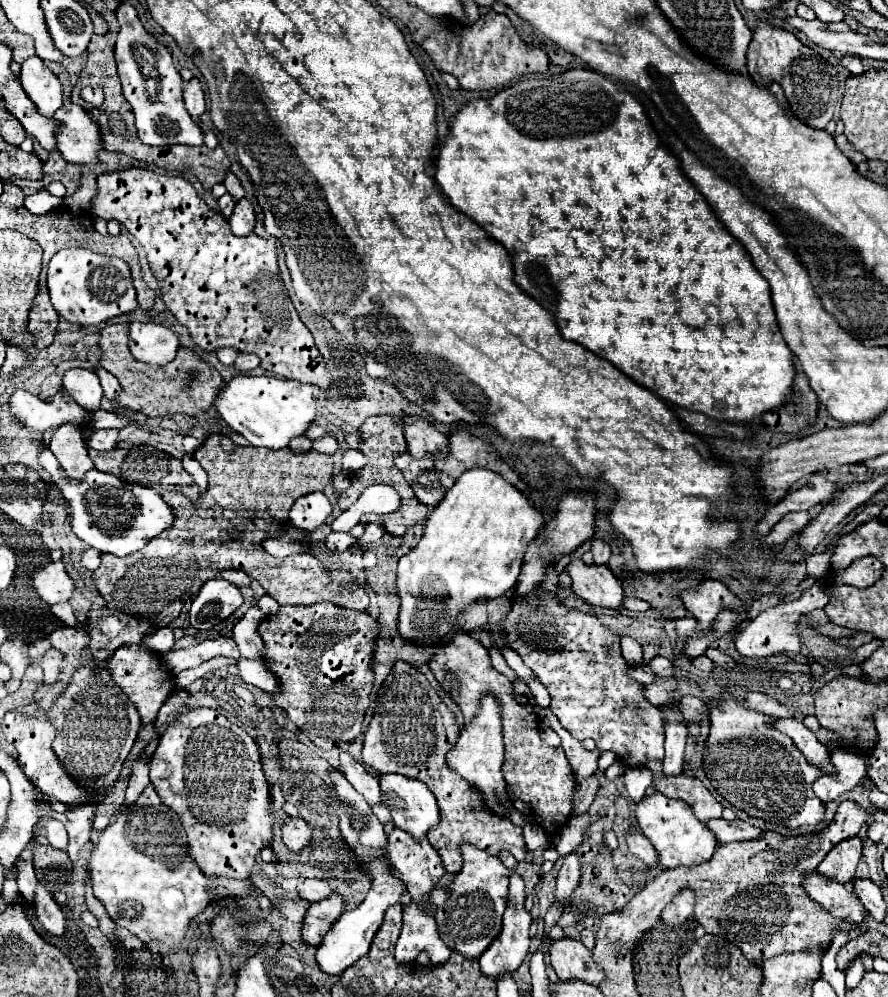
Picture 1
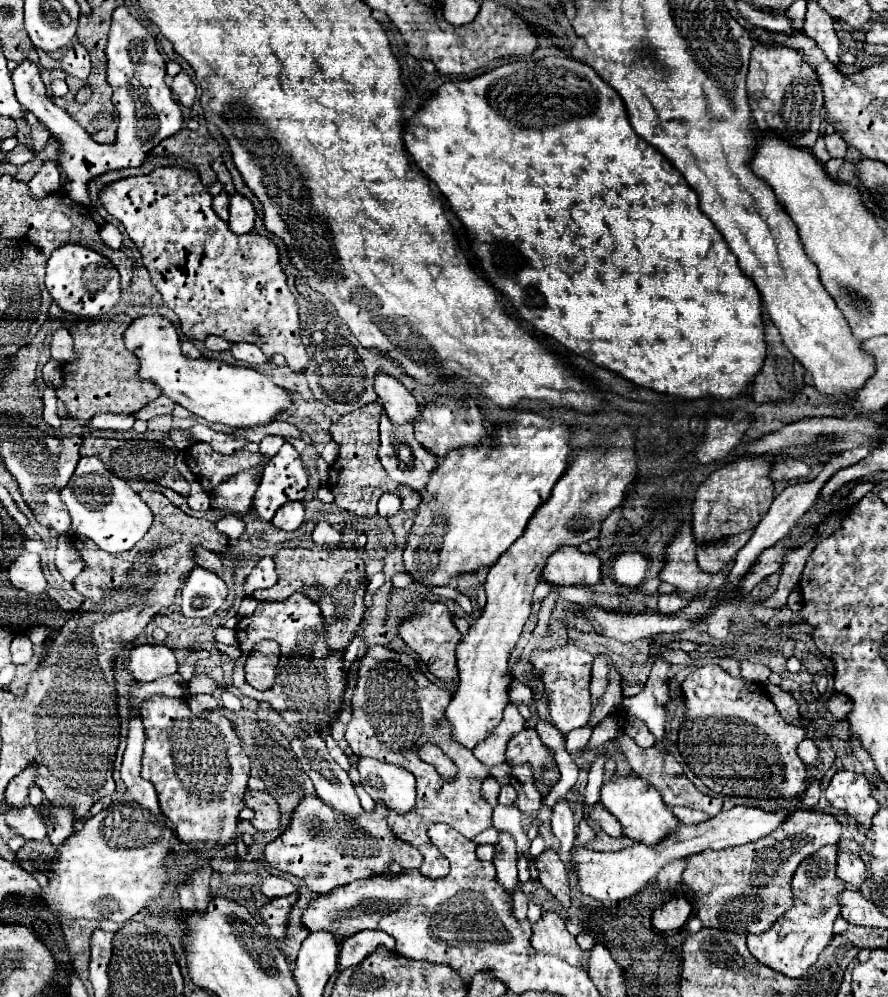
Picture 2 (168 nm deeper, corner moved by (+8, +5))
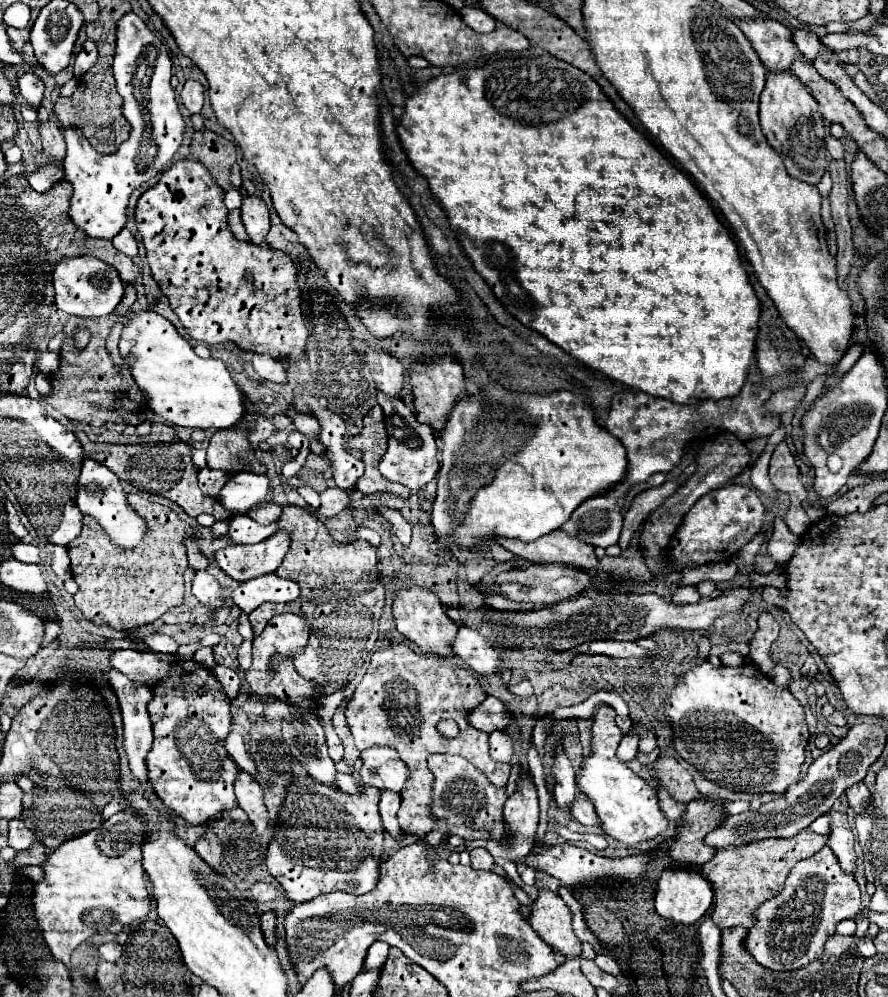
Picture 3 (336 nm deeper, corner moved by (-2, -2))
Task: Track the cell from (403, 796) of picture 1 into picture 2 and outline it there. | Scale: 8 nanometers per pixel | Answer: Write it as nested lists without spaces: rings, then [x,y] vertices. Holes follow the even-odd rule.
[[[360,758],[358,772],[360,784],[376,802],[400,814],[408,812],[414,806],[416,782],[406,768],[376,758]]]

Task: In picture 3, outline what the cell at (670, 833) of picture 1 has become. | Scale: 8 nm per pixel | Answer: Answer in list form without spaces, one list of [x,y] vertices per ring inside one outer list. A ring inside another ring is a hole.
[[[602,705],[596,711],[592,725],[592,755],[576,773],[576,783],[578,789],[594,803],[604,833],[630,847],[636,847],[644,841],[660,837],[668,829],[668,819],[658,807],[658,791],[650,787],[644,779],[634,775],[626,763],[620,763],[616,759],[616,747],[624,733],[618,729],[614,717],[616,711],[608,705]]]

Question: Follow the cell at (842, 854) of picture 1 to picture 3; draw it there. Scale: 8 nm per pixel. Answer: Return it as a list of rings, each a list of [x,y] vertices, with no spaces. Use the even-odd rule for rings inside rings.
[[[824,845],[816,855],[800,861],[788,875],[784,889],[756,909],[758,923],[748,931],[746,949],[766,969],[796,971],[822,957],[822,947],[842,919],[860,913],[860,889],[852,875],[846,875],[834,851]]]

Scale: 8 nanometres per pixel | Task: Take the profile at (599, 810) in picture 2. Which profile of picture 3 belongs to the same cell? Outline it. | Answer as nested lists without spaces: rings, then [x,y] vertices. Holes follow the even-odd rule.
[[[578,795],[576,801],[572,803],[572,815],[578,823],[582,825],[590,825],[590,827],[600,827],[598,823],[598,815],[594,811],[594,805],[590,803],[590,799],[586,799],[584,795]]]

